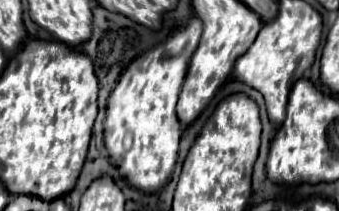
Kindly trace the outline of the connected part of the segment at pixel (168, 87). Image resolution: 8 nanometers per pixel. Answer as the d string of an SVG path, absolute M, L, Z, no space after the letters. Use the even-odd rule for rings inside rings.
M195 17L189 19L189 25L177 33L173 33L165 43L157 45L141 59L135 59L125 75L117 81L113 95L109 97L109 111L105 115L105 147L111 161L119 167L121 177L129 181L131 187L143 193L157 193L167 185L181 139L181 125L177 123L175 107L179 101L181 85L187 75L187 65L193 51L199 45L203 33L203 23ZM125 133L133 135L133 147L129 151L123 149Z

